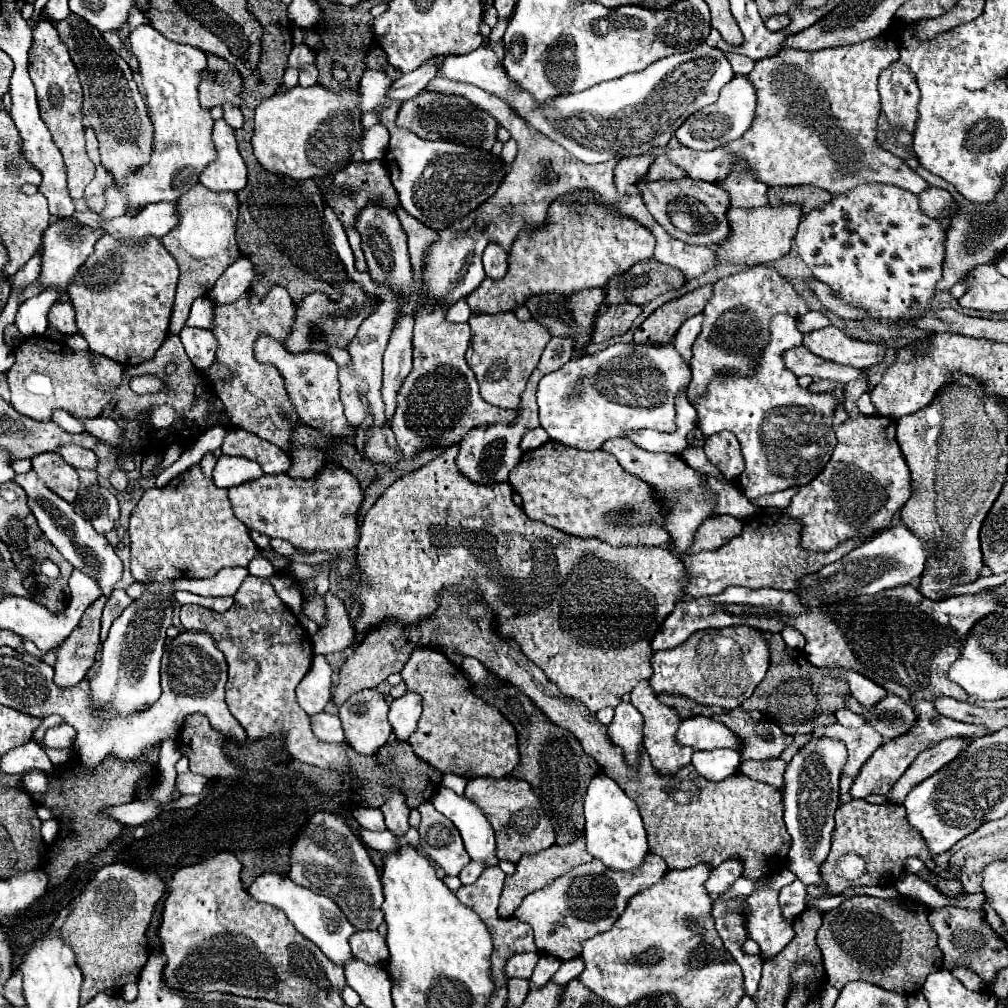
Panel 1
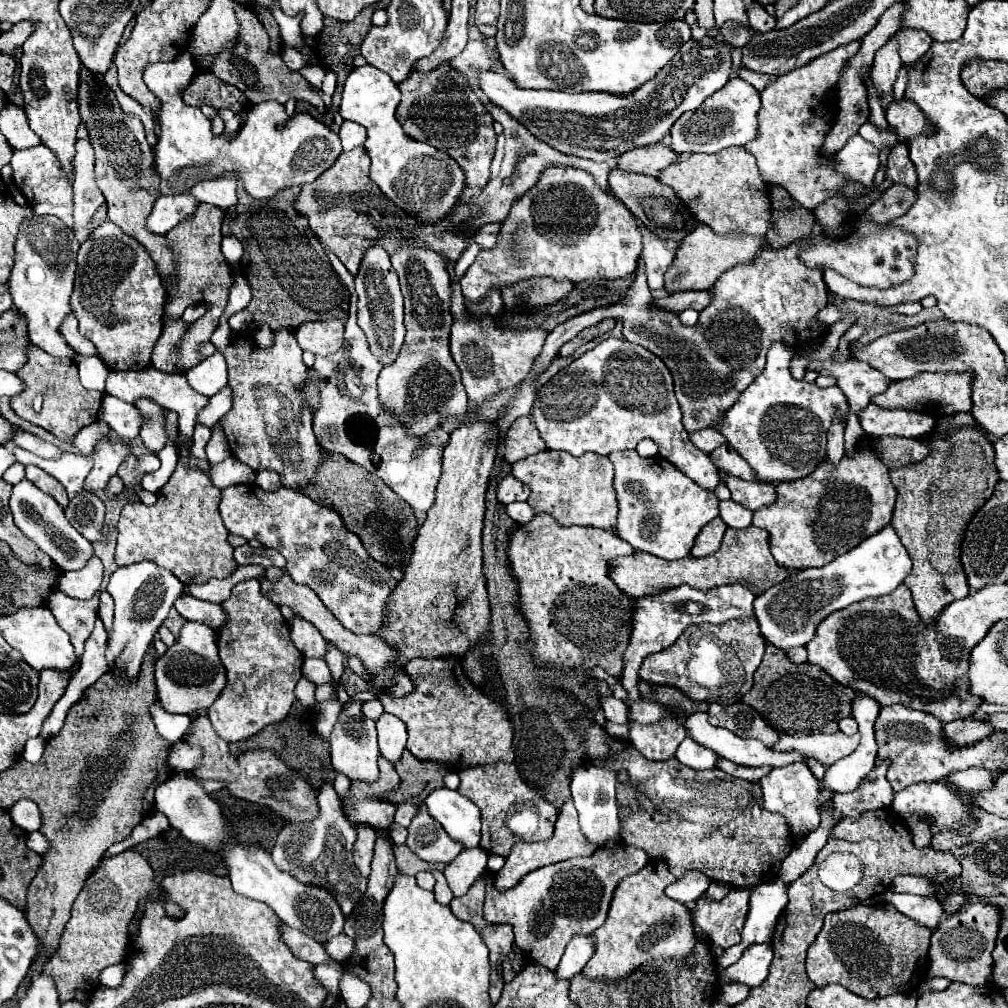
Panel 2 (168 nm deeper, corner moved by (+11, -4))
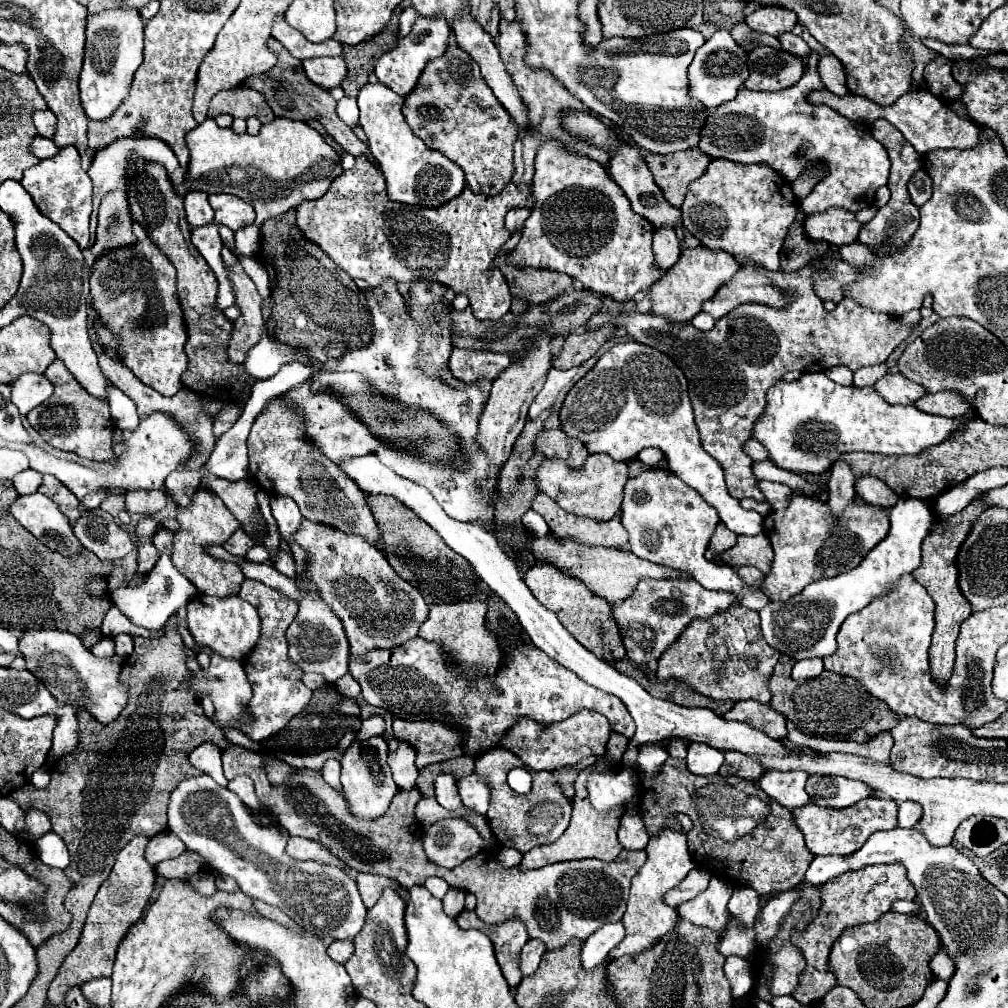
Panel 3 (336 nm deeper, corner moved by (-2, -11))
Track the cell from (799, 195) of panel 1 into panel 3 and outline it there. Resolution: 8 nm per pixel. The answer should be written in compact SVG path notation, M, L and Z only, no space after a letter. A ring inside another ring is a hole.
M799 212L797 220L791 224L787 232L787 240L781 248L781 270L783 272L797 272L799 268L811 264L813 260L819 260L827 254L829 244L827 242L811 242L805 236L803 230L805 214Z

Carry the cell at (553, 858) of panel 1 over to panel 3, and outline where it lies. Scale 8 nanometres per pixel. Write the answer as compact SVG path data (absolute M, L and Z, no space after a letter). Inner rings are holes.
M599 758L595 766L585 768L583 772L579 772L577 780L575 780L575 796L573 796L573 816L571 816L571 824L567 826L567 830L561 834L561 838L553 844L545 844L545 846L537 846L531 848L519 868L541 868L543 864L553 864L553 862L565 862L565 860L579 860L579 858L599 858L603 862L611 862L617 858L617 854L623 850L623 846L617 840L617 828L619 828L619 820L623 816L623 808L615 808L611 812L595 812L595 808L591 808L589 796L587 796L587 776L591 772L619 772L621 762L617 760L603 760Z

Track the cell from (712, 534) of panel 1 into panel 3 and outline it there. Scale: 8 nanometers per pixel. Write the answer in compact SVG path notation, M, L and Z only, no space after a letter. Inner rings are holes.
M719 522L717 528L715 528L715 532L713 532L713 536L711 536L711 542L709 542L709 546L707 546L707 552L705 552L707 560L717 558L721 552L729 550L735 542L737 542L737 534L731 532L725 524Z

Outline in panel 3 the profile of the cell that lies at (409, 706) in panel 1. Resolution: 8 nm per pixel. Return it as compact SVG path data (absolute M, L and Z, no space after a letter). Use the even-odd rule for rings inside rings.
M395 738L389 740L389 768L399 790L411 790L415 786L415 750L409 744L397 742Z

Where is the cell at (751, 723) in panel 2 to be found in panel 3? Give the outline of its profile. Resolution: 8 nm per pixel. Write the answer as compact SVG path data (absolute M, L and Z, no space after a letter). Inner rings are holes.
M741 700L737 702L729 712L723 714L725 720L739 720L747 722L753 728L759 728L767 736L775 740L783 740L787 736L785 730L785 718L775 712L769 704L759 704L757 700Z

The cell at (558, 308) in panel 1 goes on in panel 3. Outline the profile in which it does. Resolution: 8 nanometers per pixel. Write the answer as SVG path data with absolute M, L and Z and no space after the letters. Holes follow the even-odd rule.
M503 264L499 266L507 278L513 296L527 298L531 304L541 304L553 300L557 294L573 286L571 276L561 272L551 272L547 268L531 268L523 264Z

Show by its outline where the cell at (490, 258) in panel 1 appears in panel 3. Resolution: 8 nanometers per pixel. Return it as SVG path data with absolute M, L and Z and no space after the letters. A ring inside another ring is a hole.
M513 208L513 210L509 210L507 216L505 216L507 228L513 232L517 226L523 226L523 222L527 220L529 214L531 214L531 208Z

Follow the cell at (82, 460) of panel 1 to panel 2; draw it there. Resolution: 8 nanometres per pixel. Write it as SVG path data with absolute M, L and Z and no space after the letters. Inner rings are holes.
M18 431L16 437L12 439L12 443L16 443L22 449L28 449L30 453L34 453L38 457L44 457L44 459L52 459L52 457L62 455L62 449L60 447L56 447L52 443L46 443L40 437L36 437L36 435L28 433L28 431Z

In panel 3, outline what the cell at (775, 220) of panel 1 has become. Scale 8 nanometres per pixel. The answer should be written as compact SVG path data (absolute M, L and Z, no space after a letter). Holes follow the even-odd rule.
M705 246L687 248L683 250L681 258L649 288L649 300L651 300L651 314L665 316L669 322L689 322L695 314L701 312L701 304L719 290L725 282L729 282L735 272L741 268L741 264L727 252L713 252Z

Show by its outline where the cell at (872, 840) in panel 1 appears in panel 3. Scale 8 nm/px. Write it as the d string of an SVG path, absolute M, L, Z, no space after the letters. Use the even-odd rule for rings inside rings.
M879 864L867 866L857 872L847 872L845 876L839 876L823 884L821 894L823 906L817 918L811 922L811 926L805 928L805 932L793 934L793 944L801 948L807 960L807 970L803 972L801 986L797 988L793 998L807 1006L815 1006L821 1000L821 996L825 996L837 984L835 974L829 970L829 952L833 948L833 942L841 936L845 928L875 922L879 916L891 910L891 904L895 900L915 900L915 888L909 884L903 864Z

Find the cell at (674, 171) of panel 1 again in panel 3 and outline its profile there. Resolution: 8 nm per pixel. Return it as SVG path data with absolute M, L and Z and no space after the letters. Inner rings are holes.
M717 158L707 172L691 182L681 206L683 226L713 250L725 250L739 262L753 262L767 270L779 270L779 250L789 226L795 222L799 200L791 184L765 164L737 164Z

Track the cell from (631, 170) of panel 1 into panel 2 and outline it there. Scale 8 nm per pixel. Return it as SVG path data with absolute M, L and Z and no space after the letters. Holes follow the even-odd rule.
M656 143L650 147L638 147L638 149L626 151L624 155L618 157L618 167L628 173L658 177L658 173L668 165L672 165L674 161L676 161L674 151L664 147L662 143Z

